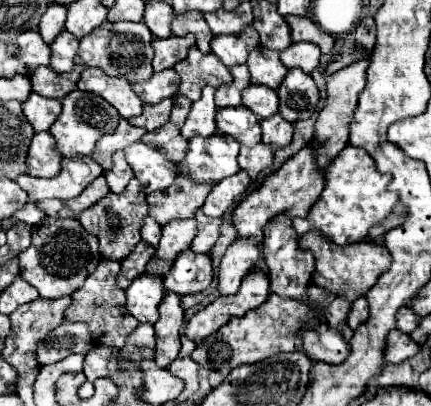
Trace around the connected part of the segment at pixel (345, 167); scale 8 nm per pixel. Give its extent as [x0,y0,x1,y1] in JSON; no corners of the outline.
[292,146,398,246]

